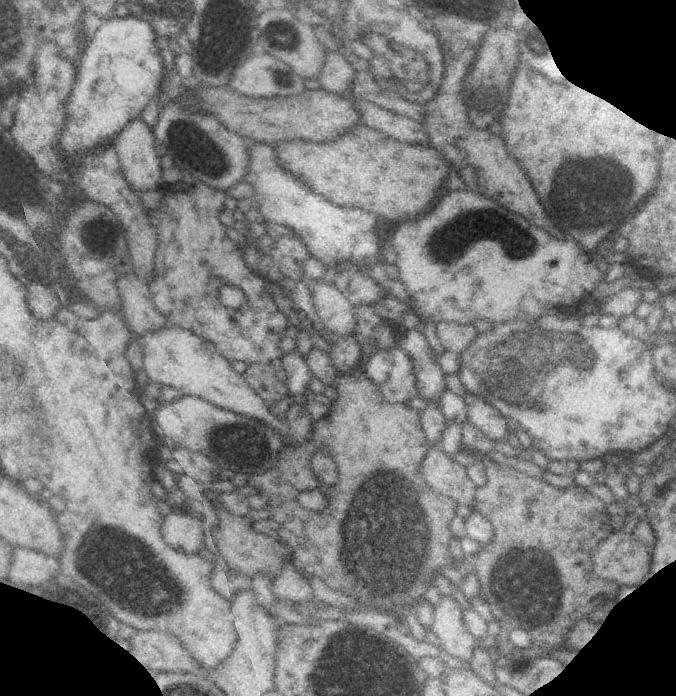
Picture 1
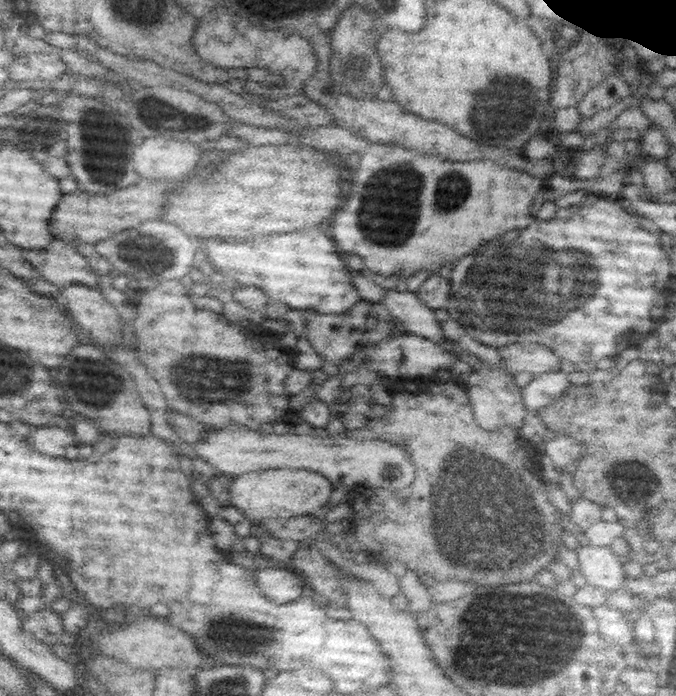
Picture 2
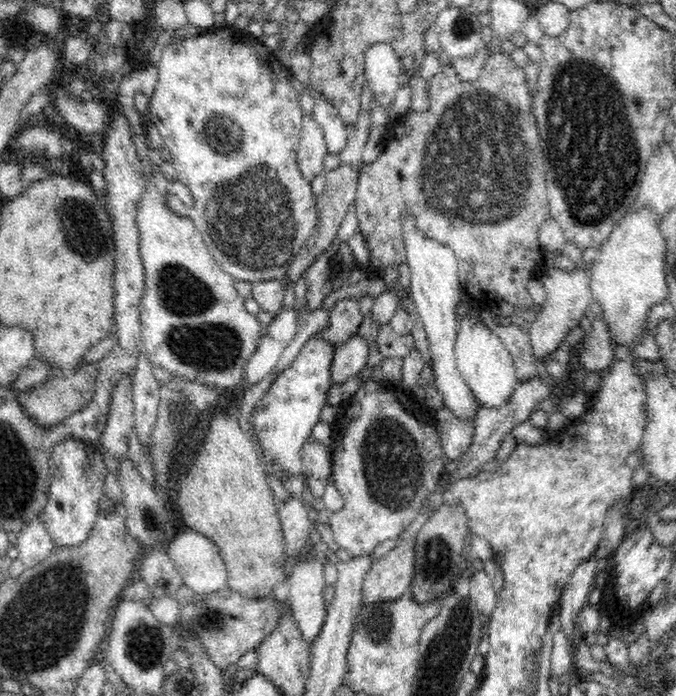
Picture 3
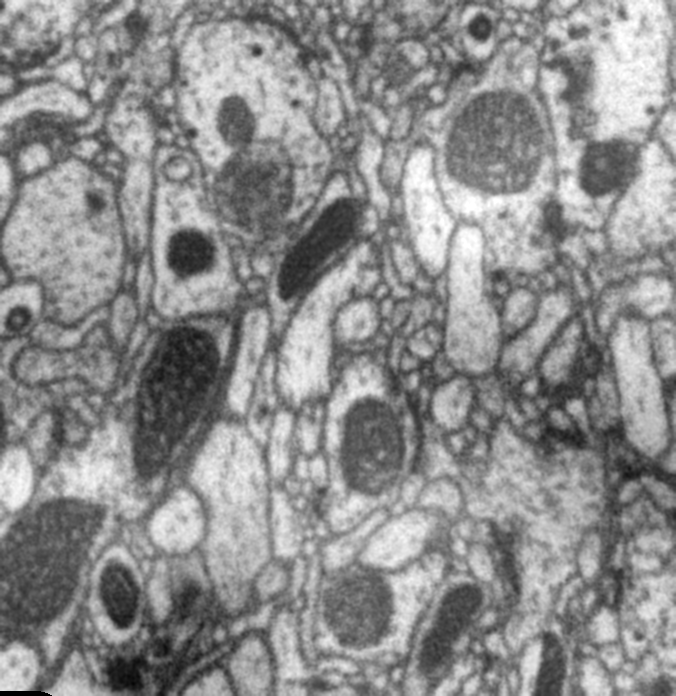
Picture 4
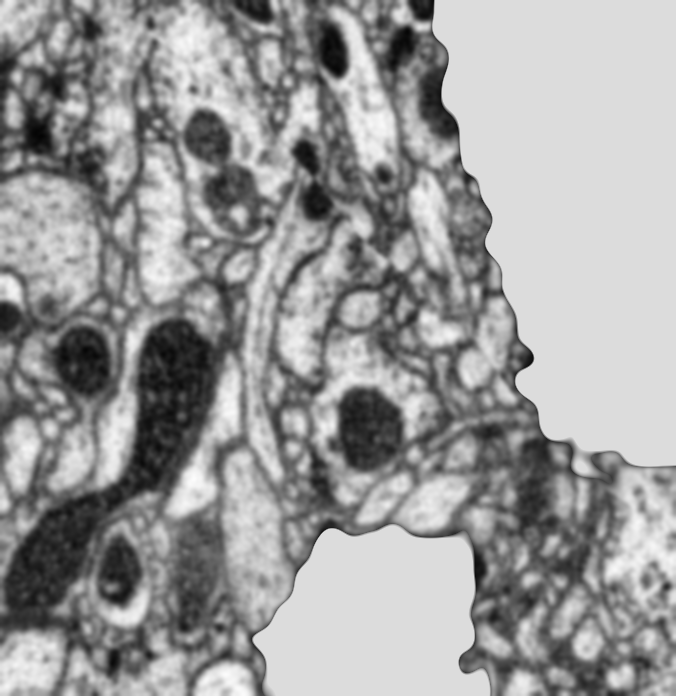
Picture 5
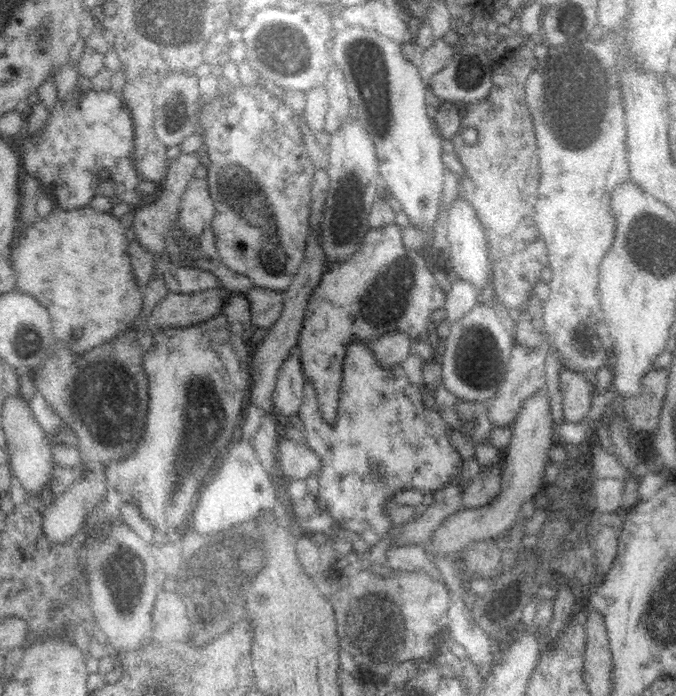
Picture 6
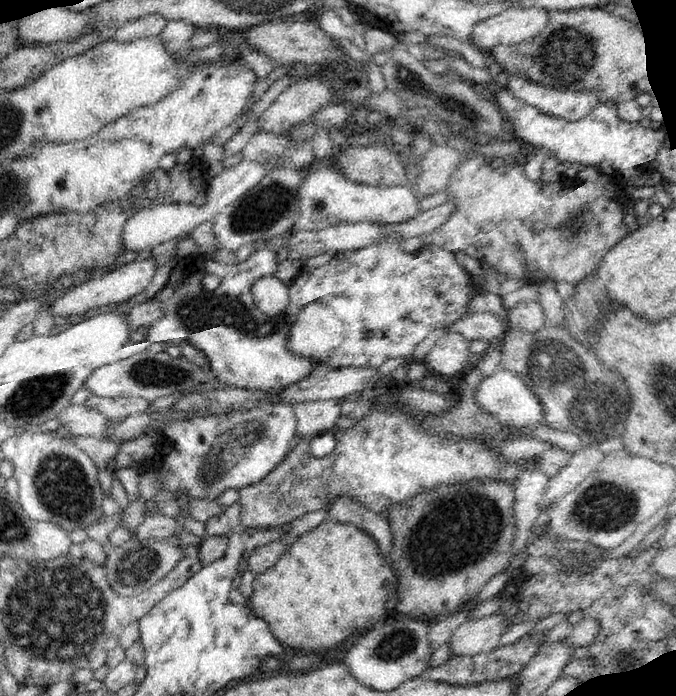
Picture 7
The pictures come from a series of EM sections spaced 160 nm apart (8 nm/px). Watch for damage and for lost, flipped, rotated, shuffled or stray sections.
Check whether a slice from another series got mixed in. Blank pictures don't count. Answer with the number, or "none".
none

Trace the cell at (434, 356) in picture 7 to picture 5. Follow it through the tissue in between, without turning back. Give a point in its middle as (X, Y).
(293, 421)

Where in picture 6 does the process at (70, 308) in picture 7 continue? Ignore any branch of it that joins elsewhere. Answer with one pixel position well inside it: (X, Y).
(469, 250)

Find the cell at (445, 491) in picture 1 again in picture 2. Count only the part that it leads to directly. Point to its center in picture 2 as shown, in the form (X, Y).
(496, 399)

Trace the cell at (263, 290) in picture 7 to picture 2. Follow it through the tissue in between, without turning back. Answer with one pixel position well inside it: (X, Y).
(334, 337)

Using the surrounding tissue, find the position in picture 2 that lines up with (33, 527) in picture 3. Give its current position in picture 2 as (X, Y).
(232, 9)

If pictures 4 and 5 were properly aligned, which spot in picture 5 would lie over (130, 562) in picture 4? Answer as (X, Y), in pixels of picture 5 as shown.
(133, 555)

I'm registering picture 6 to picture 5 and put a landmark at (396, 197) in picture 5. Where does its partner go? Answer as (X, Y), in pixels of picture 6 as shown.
(440, 261)

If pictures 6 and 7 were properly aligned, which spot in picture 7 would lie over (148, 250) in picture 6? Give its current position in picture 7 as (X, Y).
(279, 548)

